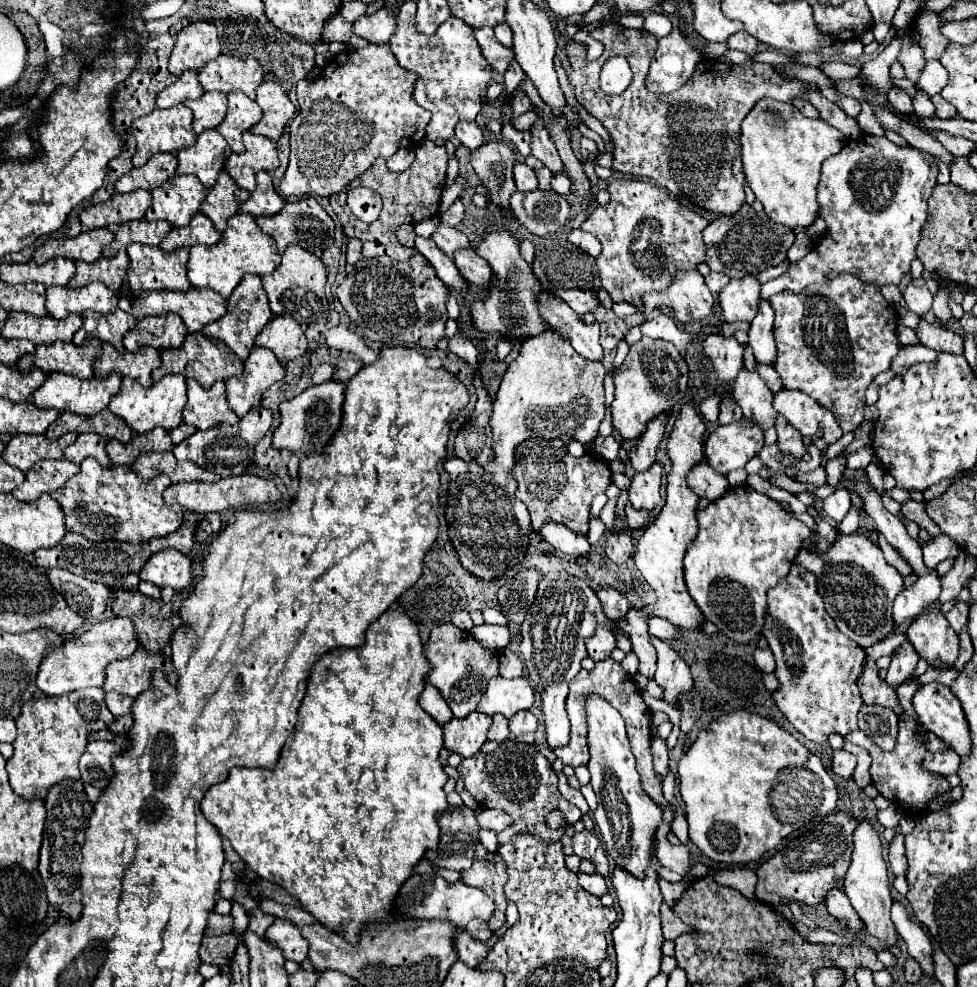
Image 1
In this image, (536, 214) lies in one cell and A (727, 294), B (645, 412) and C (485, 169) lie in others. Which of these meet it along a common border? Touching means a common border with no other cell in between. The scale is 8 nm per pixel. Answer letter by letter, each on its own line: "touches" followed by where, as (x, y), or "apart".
A: apart
B: apart
C: touches (509, 199)

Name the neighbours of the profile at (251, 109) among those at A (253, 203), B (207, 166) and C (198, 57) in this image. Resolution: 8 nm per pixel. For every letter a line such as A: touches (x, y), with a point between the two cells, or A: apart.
A: apart
B: touches (225, 139)
C: apart

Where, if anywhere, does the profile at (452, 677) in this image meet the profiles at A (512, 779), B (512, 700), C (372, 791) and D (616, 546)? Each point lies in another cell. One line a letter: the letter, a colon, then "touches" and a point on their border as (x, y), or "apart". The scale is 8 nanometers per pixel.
A: apart
B: touches (485, 690)
C: touches (427, 662)
D: apart

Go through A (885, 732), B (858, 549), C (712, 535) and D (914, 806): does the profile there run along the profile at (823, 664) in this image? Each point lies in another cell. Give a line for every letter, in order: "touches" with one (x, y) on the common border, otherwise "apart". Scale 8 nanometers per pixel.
A: touches (857, 715)
B: touches (825, 607)
C: touches (766, 597)
D: touches (851, 732)

